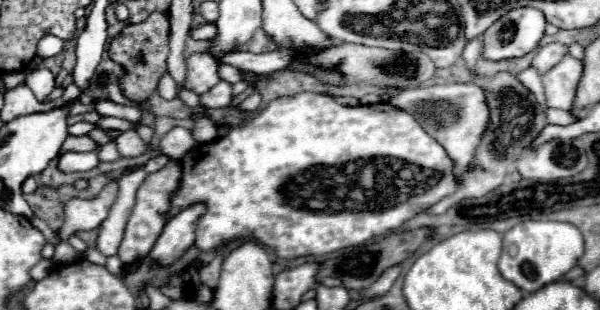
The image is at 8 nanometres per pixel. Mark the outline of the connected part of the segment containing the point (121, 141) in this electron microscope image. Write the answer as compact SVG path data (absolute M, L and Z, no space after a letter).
M128 129L124 133L120 133L116 139L114 139L116 147L118 147L118 153L122 157L136 157L140 153L146 151L146 143L138 137L136 129Z

